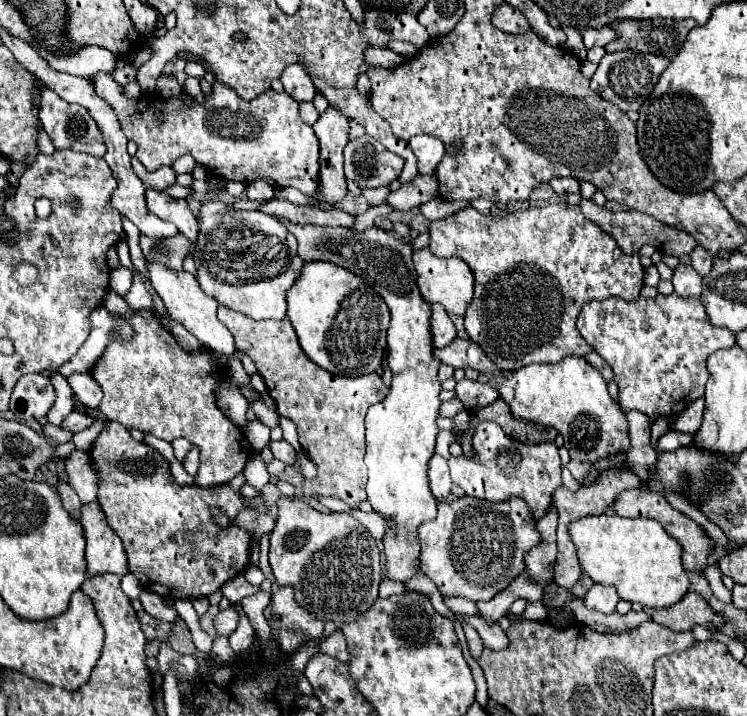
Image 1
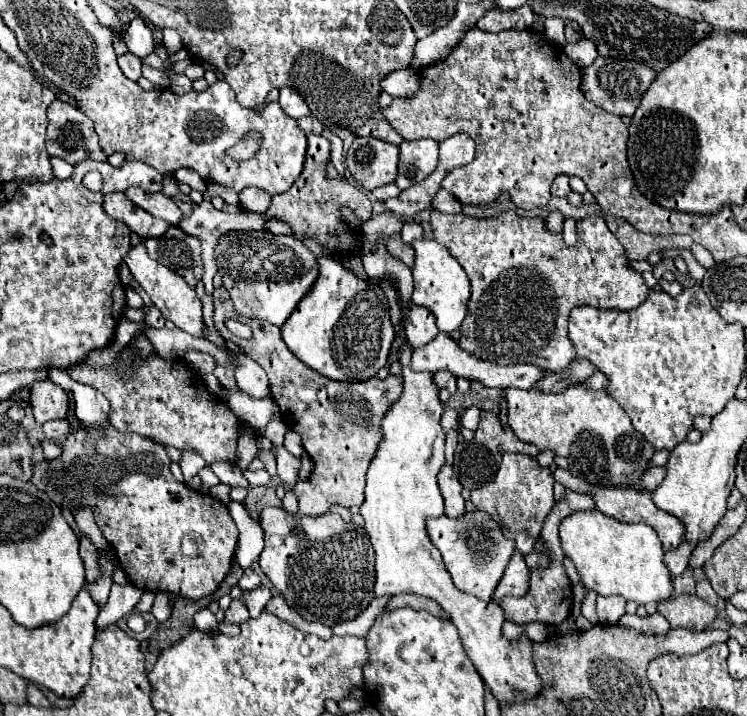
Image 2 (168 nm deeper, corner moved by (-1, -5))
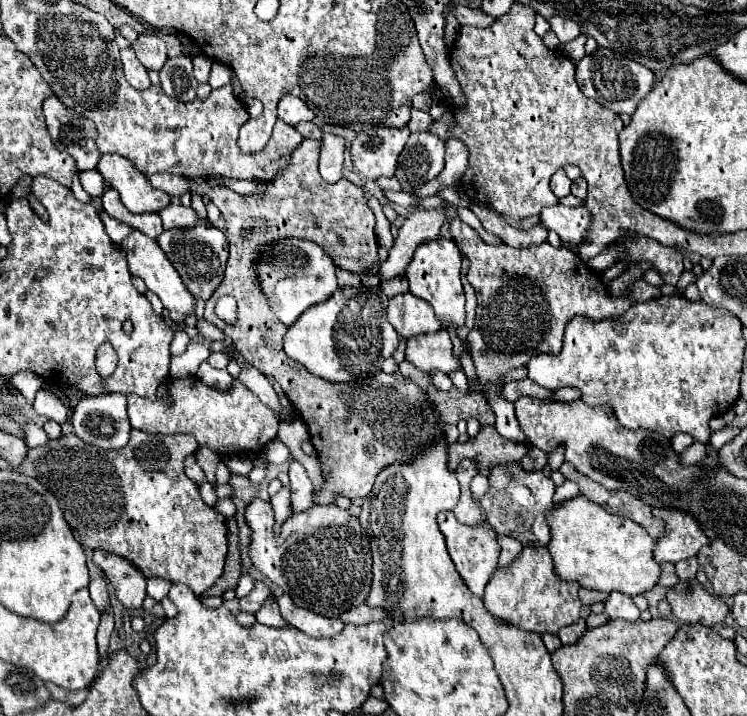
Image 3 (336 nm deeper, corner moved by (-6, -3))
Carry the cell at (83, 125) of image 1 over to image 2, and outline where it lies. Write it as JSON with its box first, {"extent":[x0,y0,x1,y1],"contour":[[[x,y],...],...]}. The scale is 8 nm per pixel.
{"extent":[46,100,108,166],"contour":[[[56,100],[48,108],[48,120],[46,150],[50,156],[62,158],[72,166],[84,160],[108,158],[98,146],[94,122],[76,106]]]}

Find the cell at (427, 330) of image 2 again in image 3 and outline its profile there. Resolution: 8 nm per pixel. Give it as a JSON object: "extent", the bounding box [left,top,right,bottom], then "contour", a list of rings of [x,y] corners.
{"extent":[387,292,441,336],"contour":[[[411,292],[393,296],[387,308],[389,322],[403,336],[421,336],[441,330],[441,322],[437,320],[433,308],[425,304],[425,300],[417,300]]]}

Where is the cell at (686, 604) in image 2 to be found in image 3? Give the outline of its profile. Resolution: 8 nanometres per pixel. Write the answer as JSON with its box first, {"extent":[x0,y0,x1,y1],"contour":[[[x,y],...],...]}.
{"extent":[667,580,729,626],"contour":[[[697,580],[679,582],[667,592],[667,602],[673,610],[673,616],[683,624],[703,624],[715,626],[721,624],[729,612],[727,604],[721,598],[713,598],[701,588]]]}

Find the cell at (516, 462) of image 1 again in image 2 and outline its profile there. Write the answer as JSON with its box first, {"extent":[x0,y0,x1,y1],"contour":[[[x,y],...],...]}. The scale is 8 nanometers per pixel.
{"extent":[470,454,554,556],"contour":[[[504,454],[494,480],[482,488],[474,488],[470,492],[470,500],[478,510],[484,510],[494,520],[498,520],[502,528],[506,528],[504,534],[516,542],[516,550],[528,556],[534,550],[548,510],[554,506],[552,488],[554,478],[550,470],[542,468],[536,458],[526,454]]]}

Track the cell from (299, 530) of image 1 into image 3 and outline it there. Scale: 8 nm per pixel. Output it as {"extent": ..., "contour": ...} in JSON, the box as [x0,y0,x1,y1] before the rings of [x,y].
{"extent":[245,500,373,618],"contour":[[[253,500],[245,510],[245,520],[253,530],[251,562],[263,576],[289,594],[297,606],[337,618],[341,612],[363,604],[365,596],[369,596],[369,584],[373,582],[369,536],[365,536],[359,520],[347,510],[335,504],[311,506],[277,526],[271,504]]]}

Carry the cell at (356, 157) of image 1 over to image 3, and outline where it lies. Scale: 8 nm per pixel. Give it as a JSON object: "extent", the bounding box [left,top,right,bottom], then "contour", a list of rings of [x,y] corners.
{"extent":[351,128,409,182],"contour":[[[369,128],[359,132],[351,144],[351,160],[355,170],[373,182],[381,176],[393,176],[397,158],[407,138],[409,128]]]}

